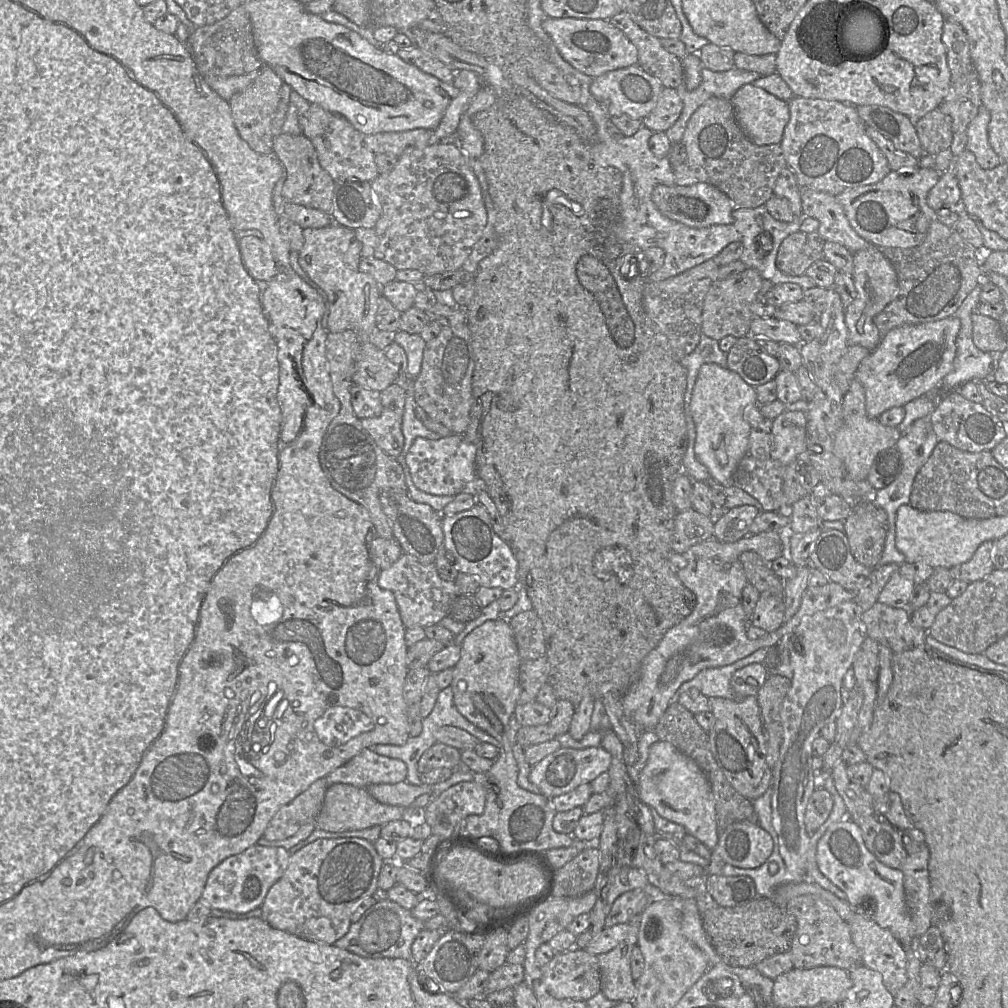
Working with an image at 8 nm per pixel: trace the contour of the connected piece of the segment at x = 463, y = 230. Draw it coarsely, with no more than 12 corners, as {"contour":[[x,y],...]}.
{"contour":[[455,142],[406,150],[371,182],[374,257],[461,269],[487,224]]}

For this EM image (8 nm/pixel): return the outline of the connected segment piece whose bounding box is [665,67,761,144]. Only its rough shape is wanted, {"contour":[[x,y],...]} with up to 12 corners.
{"contour":[[702,68],[692,91],[675,90],[683,109],[665,131],[672,144],[681,141],[692,114],[709,98],[731,99],[761,75],[738,69]]}

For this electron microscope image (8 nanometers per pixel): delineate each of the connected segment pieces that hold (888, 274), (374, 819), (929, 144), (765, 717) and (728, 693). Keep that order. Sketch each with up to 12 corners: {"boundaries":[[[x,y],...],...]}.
{"boundaries":[[[875,245],[854,253],[848,346],[873,351],[874,318],[895,297],[896,270]],[[335,783],[316,819],[328,832],[402,819],[407,809]],[[940,106],[914,121],[926,154],[950,149],[953,132]],[[769,674],[756,695],[767,739],[766,762],[777,763],[780,711],[791,684]],[[760,648],[733,664],[700,671],[674,696],[697,689],[707,698],[734,699],[733,674],[750,664],[764,663]]]}

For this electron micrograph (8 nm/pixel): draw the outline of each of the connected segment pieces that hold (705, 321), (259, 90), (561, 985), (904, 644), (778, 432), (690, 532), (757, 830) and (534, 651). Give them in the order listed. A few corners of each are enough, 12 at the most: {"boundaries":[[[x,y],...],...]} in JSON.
{"boundaries":[[[746,268],[715,280],[704,298],[702,332],[750,335],[763,278]],[[267,65],[228,101],[240,137],[271,154],[283,80]],[[557,953],[541,971],[556,999],[586,1002],[601,991],[598,956]],[[878,601],[863,612],[868,638],[894,653],[926,644],[908,609]],[[807,416],[772,425],[771,458],[788,466],[807,450]],[[694,509],[674,518],[676,554],[714,537],[714,522]],[[736,822],[716,852],[735,867],[758,868],[773,852],[758,823]],[[534,610],[509,624],[520,657],[518,704],[548,681],[543,624]]]}

